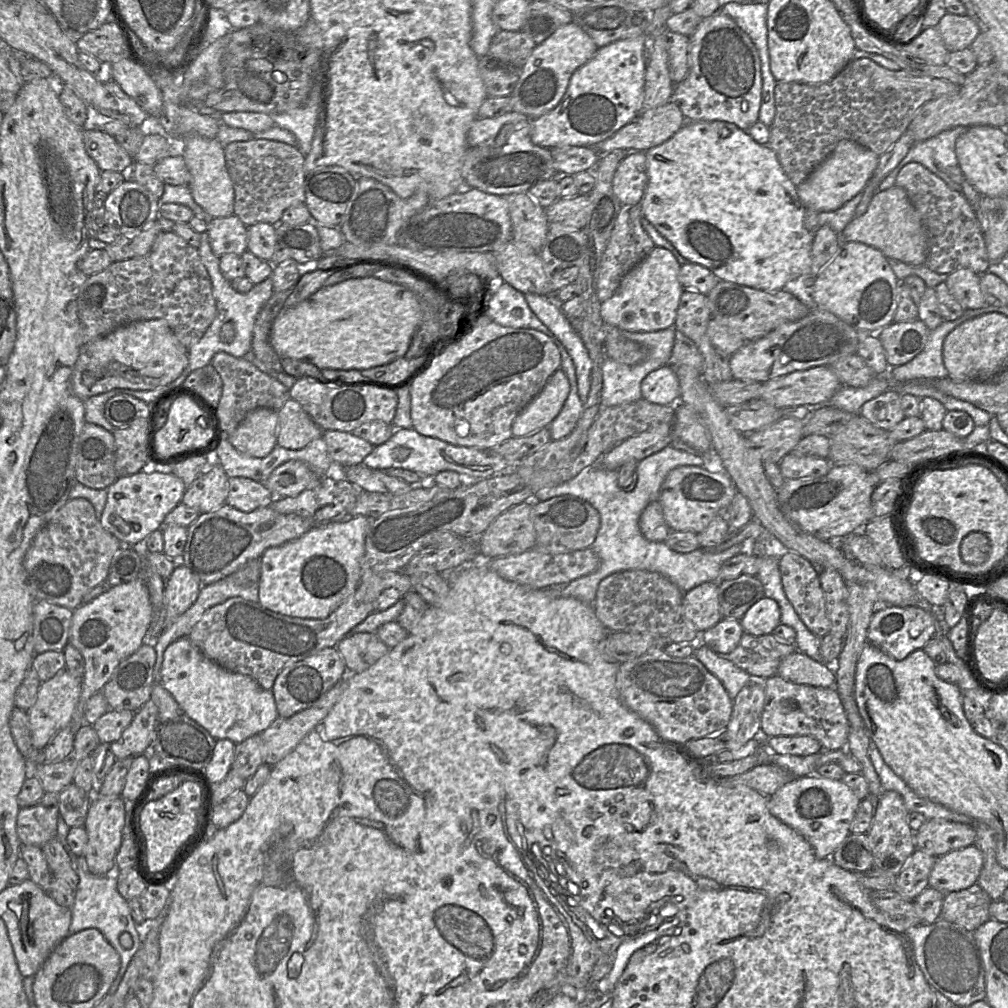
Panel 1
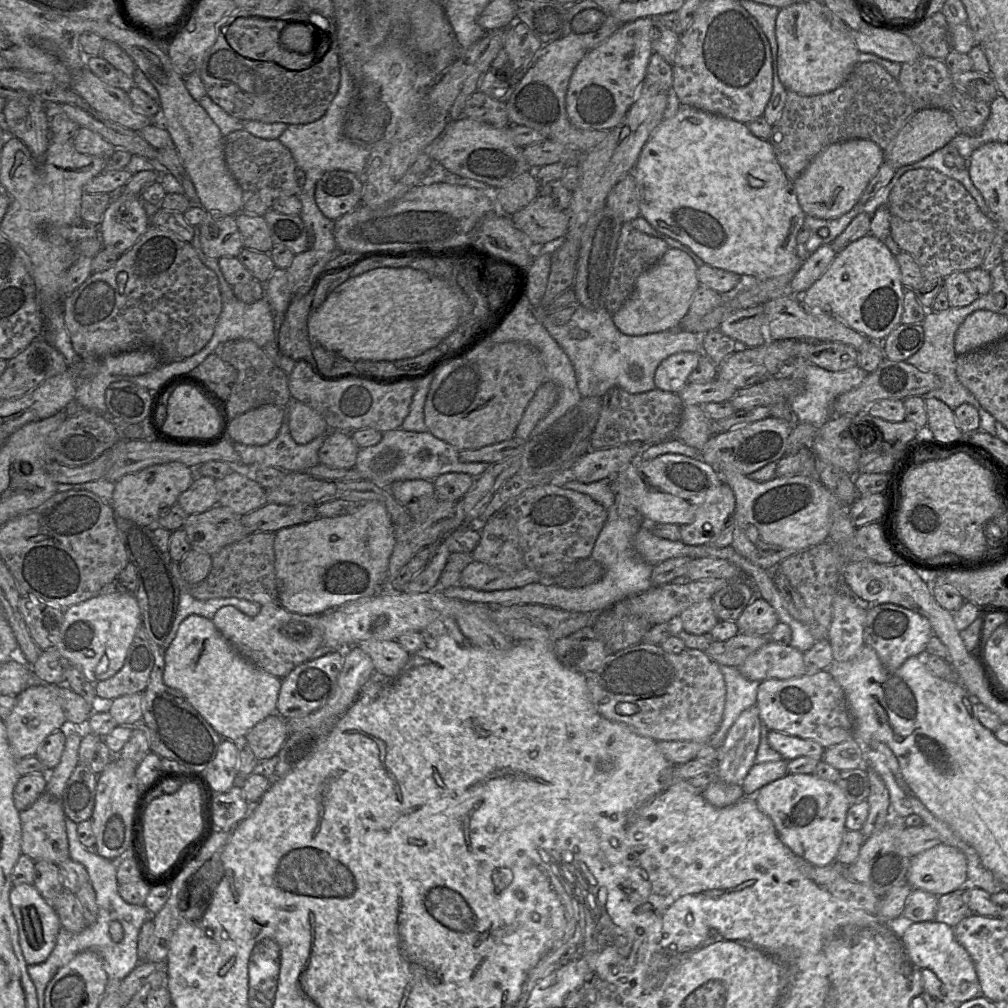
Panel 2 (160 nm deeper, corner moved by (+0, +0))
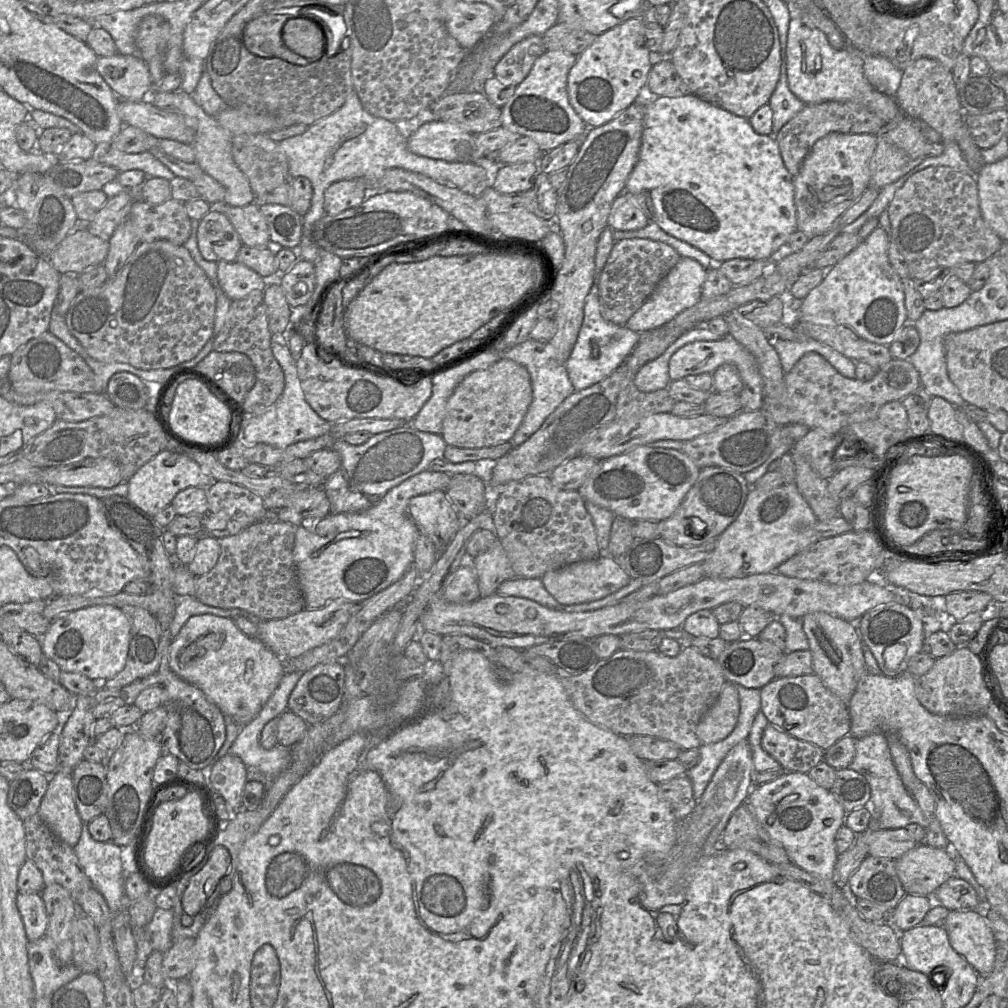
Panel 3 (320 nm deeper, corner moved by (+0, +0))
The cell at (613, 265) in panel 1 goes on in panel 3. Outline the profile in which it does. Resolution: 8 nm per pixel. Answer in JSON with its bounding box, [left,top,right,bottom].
[599,238,681,325]

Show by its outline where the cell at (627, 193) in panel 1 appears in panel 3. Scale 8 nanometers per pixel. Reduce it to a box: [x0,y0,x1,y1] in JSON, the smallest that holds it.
[607,192,648,231]

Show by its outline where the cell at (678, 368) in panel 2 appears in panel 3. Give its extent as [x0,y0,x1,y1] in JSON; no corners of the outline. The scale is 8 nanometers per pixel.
[669,336,763,411]

